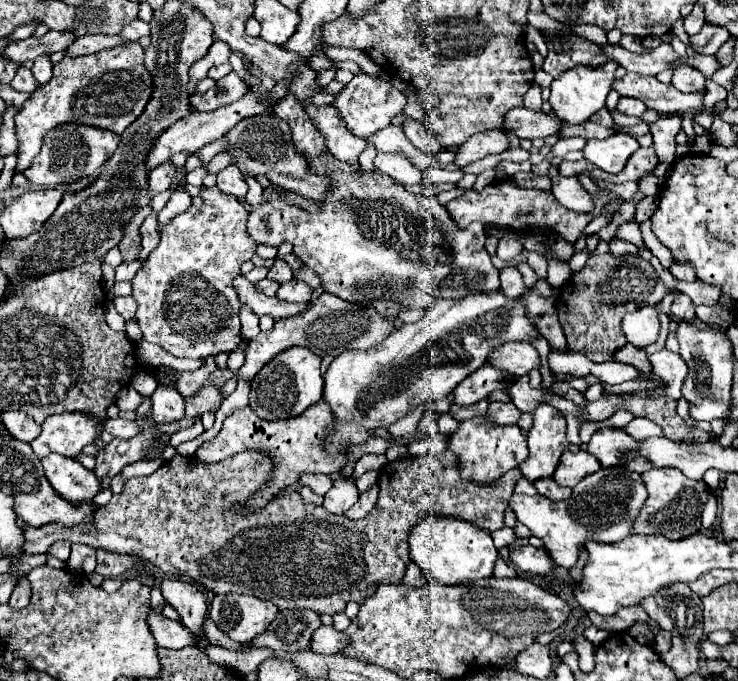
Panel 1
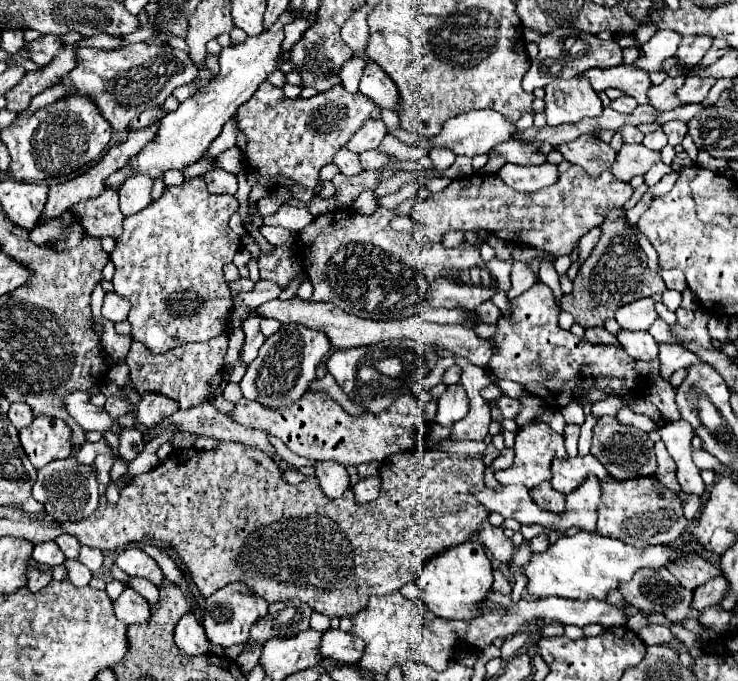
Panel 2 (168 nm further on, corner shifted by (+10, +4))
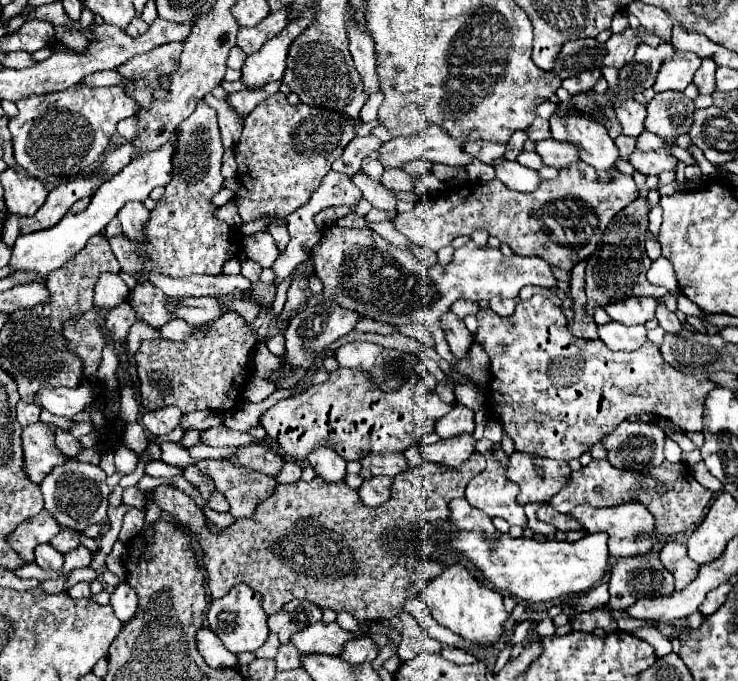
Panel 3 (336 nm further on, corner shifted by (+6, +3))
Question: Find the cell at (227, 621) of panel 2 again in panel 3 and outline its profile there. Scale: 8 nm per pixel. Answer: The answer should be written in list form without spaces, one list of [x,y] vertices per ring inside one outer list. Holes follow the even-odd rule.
[[[235,585],[225,597],[211,601],[207,623],[209,623],[209,629],[225,643],[225,647],[231,653],[243,653],[243,651],[255,653],[267,641],[267,635],[269,635],[267,617],[269,615],[261,609],[261,595],[247,585]]]

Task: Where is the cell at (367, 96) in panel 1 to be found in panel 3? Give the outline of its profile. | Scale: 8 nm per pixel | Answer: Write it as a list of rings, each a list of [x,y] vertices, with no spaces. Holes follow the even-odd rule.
[[[275,93],[273,97],[259,103],[245,119],[243,135],[239,139],[239,145],[235,145],[235,157],[239,165],[237,177],[247,189],[247,195],[233,197],[233,203],[237,205],[237,213],[243,223],[257,221],[261,215],[269,219],[285,219],[303,207],[311,199],[311,193],[321,185],[321,179],[331,171],[333,161],[341,157],[345,145],[355,137],[353,127],[355,123],[349,121],[349,117],[341,117],[341,113],[333,113],[329,109],[313,109],[303,103],[289,105],[283,93]]]

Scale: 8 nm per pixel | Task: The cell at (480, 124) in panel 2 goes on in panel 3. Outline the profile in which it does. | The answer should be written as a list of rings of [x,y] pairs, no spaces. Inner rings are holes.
[[[427,127],[423,129],[419,135],[415,137],[393,137],[391,141],[383,143],[379,147],[379,161],[385,169],[401,169],[405,163],[409,161],[417,161],[417,159],[429,159],[433,163],[445,163],[445,165],[453,165],[453,167],[461,167],[473,161],[473,157],[469,157],[467,153],[461,151],[461,143],[453,141],[453,137],[449,137],[441,127]]]

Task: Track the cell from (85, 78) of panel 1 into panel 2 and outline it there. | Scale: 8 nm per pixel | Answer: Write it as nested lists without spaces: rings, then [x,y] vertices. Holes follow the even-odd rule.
[[[125,42],[117,50],[97,50],[97,48],[77,48],[75,68],[65,74],[57,84],[67,86],[69,94],[87,96],[101,112],[101,116],[113,126],[113,130],[123,132],[127,124],[151,106],[159,106],[177,88],[195,80],[201,72],[197,64],[183,50],[171,46],[151,46],[151,44],[131,44]]]

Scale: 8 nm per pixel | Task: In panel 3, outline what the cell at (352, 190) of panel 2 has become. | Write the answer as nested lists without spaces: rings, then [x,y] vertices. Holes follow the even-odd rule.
[[[403,169],[385,171],[383,173],[383,185],[387,189],[393,189],[393,191],[413,191],[415,189],[413,177],[409,173],[405,173]]]

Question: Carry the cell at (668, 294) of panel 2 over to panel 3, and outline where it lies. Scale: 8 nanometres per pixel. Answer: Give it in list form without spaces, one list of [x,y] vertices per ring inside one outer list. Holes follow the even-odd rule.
[[[677,295],[677,305],[679,305],[679,311],[683,311],[685,315],[693,315],[693,317],[699,317],[699,319],[705,319],[705,313],[701,311],[701,307],[697,307],[693,301],[689,301],[685,295]]]

